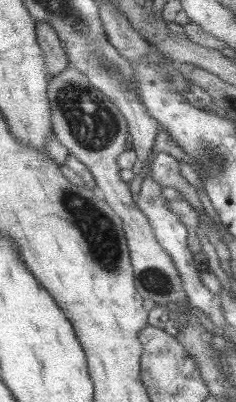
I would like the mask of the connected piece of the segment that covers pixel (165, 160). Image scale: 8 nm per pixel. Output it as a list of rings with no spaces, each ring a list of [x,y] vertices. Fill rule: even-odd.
[[[159,152],[155,155],[150,166],[150,177],[160,183],[160,187],[172,187],[179,192],[190,206],[200,215],[205,217],[198,195],[194,187],[180,175],[178,163],[169,154]]]

